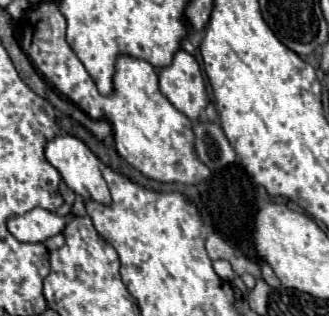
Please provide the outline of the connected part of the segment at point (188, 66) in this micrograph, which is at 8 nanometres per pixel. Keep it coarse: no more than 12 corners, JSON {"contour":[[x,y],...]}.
{"contour":[[183,49],[159,71],[159,89],[183,115],[209,103],[199,63]]}

